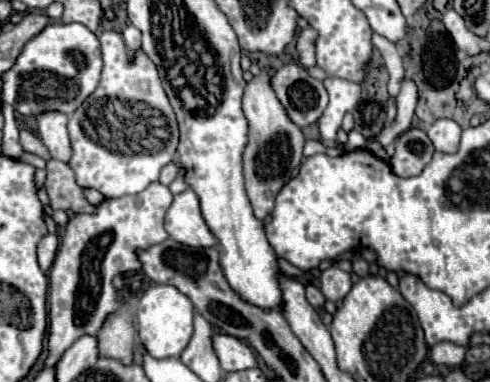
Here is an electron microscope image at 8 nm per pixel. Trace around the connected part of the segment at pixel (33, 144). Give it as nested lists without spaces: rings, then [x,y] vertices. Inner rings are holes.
[[[20,131],[20,143],[22,143],[22,147],[24,147],[24,151],[26,153],[32,153],[32,155],[38,155],[38,157],[42,157],[44,161],[48,161],[50,159],[50,153],[48,153],[48,149],[42,145],[42,141],[40,141],[40,137],[38,135],[34,135],[32,131]]]

